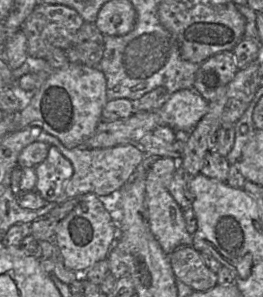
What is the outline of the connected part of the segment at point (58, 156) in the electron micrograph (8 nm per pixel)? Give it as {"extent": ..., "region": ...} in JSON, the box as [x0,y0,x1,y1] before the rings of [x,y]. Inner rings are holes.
{"extent":[35,146,73,202],"region":[[[50,146],[46,159],[35,167],[35,190],[47,202],[55,201],[73,175],[71,162],[55,146]]]}

